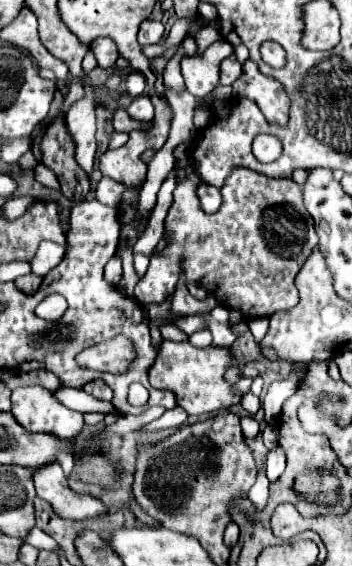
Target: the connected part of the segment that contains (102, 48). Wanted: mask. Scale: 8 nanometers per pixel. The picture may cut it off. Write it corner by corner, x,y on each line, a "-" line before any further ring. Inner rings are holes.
96,39
92,43
92,51
98,59
98,67
102,67
102,69
110,69
118,59
116,43
112,43
112,39

